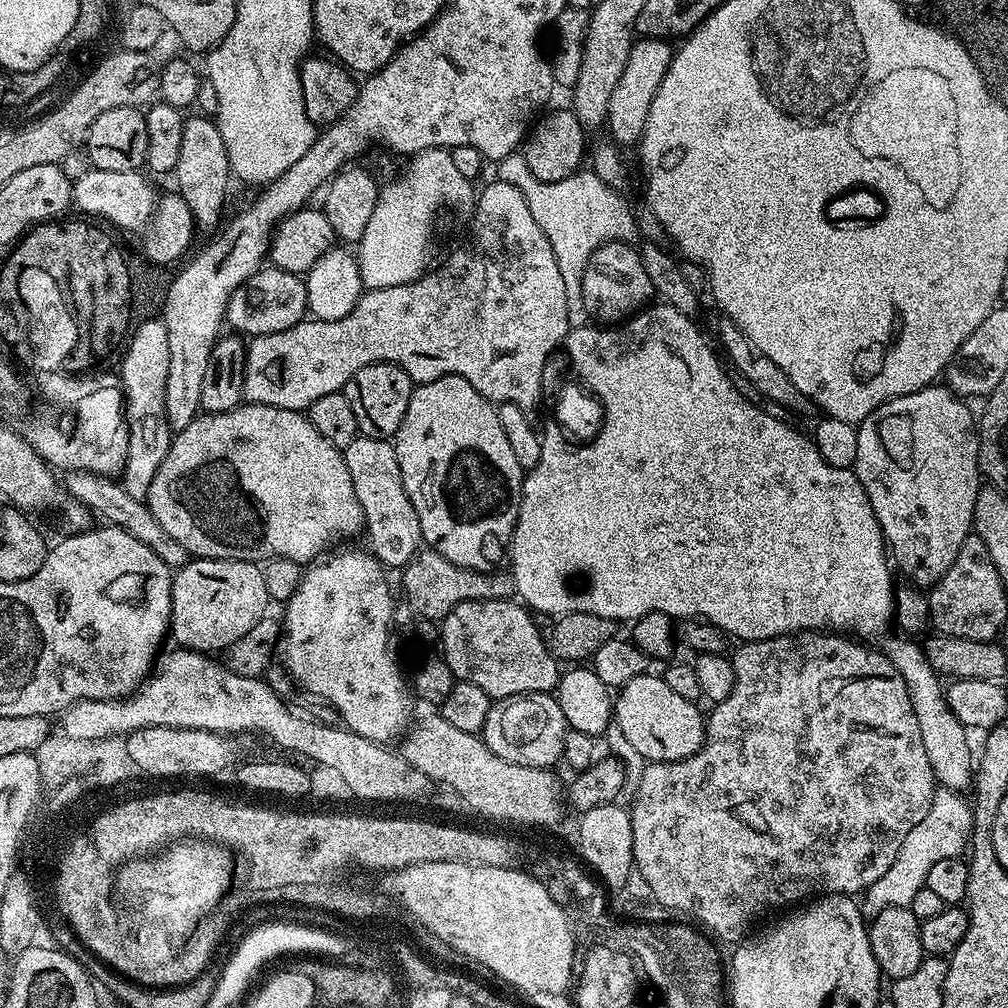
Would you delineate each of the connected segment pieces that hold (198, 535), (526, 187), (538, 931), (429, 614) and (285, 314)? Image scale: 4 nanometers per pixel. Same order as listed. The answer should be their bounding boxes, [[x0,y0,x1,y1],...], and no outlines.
[[146,402,364,566],[495,154,616,328],[387,862,574,993],[401,549,516,620],[226,266,309,337]]

